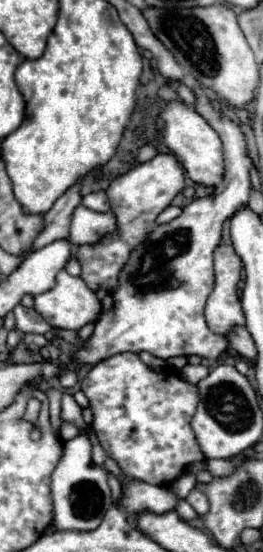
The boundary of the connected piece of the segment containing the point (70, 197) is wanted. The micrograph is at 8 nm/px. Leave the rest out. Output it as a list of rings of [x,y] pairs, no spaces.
[[[76,184],[74,188],[70,188],[66,194],[62,194],[56,204],[52,206],[52,210],[48,214],[44,214],[44,230],[36,236],[34,240],[34,248],[30,248],[30,252],[60,240],[68,236],[68,228],[70,228],[70,216],[74,212],[76,206],[80,206],[80,184]]]

